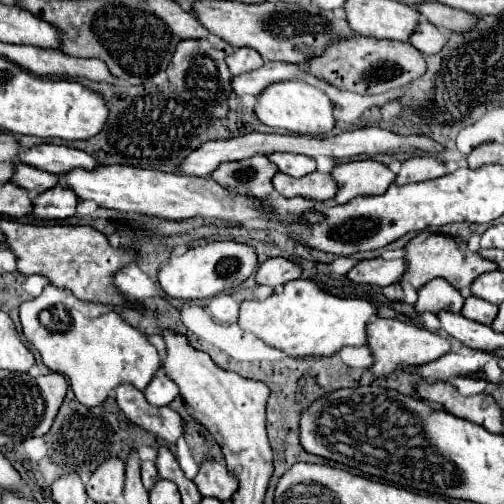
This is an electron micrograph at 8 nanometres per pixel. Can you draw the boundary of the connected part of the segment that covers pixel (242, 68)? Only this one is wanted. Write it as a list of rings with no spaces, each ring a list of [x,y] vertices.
[[[238,47],[238,49],[234,49],[232,55],[226,57],[226,65],[232,75],[254,71],[254,69],[262,67],[262,63],[264,63],[262,57],[250,47]]]

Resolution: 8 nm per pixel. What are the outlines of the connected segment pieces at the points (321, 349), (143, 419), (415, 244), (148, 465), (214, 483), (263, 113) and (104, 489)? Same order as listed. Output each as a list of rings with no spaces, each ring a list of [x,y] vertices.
[[[298,279],[288,281],[264,301],[244,301],[240,305],[240,327],[292,357],[328,357],[348,345],[366,345],[366,325],[374,315],[376,307],[368,299],[336,297],[312,279]]]
[[[132,385],[116,387],[116,401],[132,423],[154,433],[166,443],[176,443],[176,439],[184,433],[184,421],[176,411],[172,411],[170,407],[150,405],[144,393]]]
[[[434,231],[418,233],[404,247],[404,251],[406,251],[408,269],[406,269],[404,277],[402,277],[402,281],[408,281],[416,289],[420,289],[422,285],[426,285],[428,281],[432,281],[436,277],[442,277],[450,285],[454,285],[456,289],[466,293],[470,289],[470,285],[474,283],[474,279],[478,279],[482,273],[498,269],[498,265],[494,261],[478,255],[478,251],[470,251],[468,245],[460,237],[450,237],[450,235],[442,235],[442,233],[434,233]]]
[[[142,461],[142,483],[144,483],[144,487],[150,491],[156,481],[158,481],[158,471],[156,471],[154,461]]]
[[[202,461],[194,483],[204,497],[216,497],[220,501],[230,499],[238,487],[236,477],[230,475],[228,469],[216,461]]]
[[[290,79],[290,81],[278,81],[268,85],[260,95],[258,103],[254,107],[256,117],[268,125],[278,127],[290,133],[302,133],[302,135],[322,135],[330,133],[336,119],[332,115],[332,101],[324,91],[320,91],[316,85],[310,85],[304,79]]]
[[[106,459],[88,479],[86,493],[96,503],[116,503],[124,489],[124,461]]]

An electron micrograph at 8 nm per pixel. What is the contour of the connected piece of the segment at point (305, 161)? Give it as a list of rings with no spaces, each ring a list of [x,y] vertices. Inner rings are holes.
[[[272,153],[268,155],[282,173],[292,175],[292,177],[304,177],[312,171],[316,171],[316,161],[312,157],[304,155],[294,155],[294,153]]]

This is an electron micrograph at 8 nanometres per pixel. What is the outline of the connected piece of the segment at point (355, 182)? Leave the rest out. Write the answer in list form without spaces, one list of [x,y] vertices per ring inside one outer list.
[[[358,159],[336,165],[332,169],[332,177],[338,183],[338,193],[334,201],[342,205],[354,197],[382,195],[394,183],[396,173],[374,159]]]

